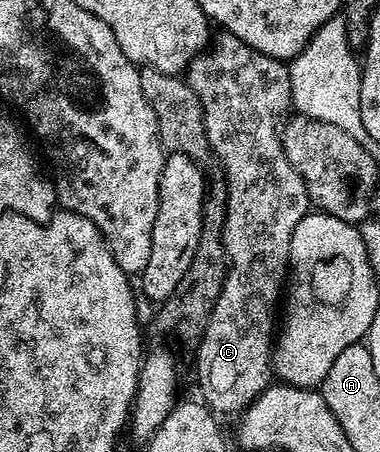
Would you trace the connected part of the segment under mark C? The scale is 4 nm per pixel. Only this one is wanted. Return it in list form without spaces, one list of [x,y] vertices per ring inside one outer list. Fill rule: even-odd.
[[[221,30],[212,37],[209,47],[190,62],[187,79],[201,103],[210,153],[215,160],[217,156],[226,180],[223,187],[225,225],[221,237],[227,271],[219,298],[211,310],[211,318],[205,324],[205,333],[196,345],[197,384],[201,387],[200,399],[210,412],[240,414],[270,387],[274,379],[275,325],[279,320],[279,305],[290,271],[289,243],[295,226],[299,226],[301,219],[309,215],[311,201],[303,178],[295,166],[291,166],[285,147],[281,144],[283,121],[290,115],[293,103],[289,64],[286,61],[271,58],[235,38],[235,34]]]

